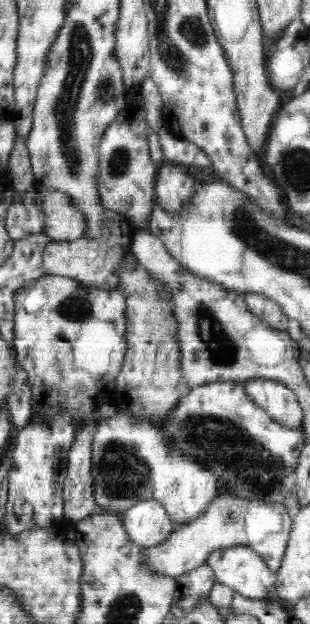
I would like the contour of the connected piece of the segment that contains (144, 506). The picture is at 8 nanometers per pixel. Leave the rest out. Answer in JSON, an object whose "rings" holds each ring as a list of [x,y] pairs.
{"rings":[[[148,499],[135,502],[123,512],[124,529],[130,535],[130,541],[140,546],[152,547],[166,542],[176,529],[166,513],[166,507],[158,500]]]}

